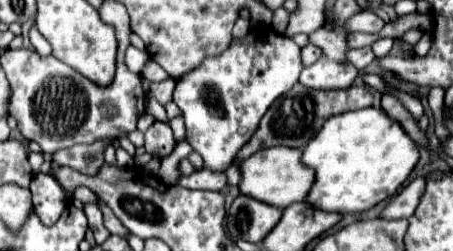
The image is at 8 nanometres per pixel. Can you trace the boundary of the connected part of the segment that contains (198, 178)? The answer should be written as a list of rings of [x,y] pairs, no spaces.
[[[204,167],[198,173],[182,176],[177,184],[188,189],[216,189],[216,191],[222,191],[228,185],[228,179],[226,179],[224,171],[222,173],[212,173],[210,169]]]

